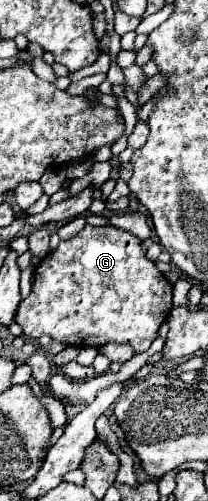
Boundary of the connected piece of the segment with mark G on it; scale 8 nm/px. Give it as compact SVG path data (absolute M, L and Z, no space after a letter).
M86 225L76 237L60 241L42 263L34 269L34 287L20 303L16 323L22 325L26 339L36 341L40 335L50 335L54 341L74 347L102 347L106 343L128 343L136 353L148 351L158 335L160 325L172 309L172 283L158 271L156 263L146 257L142 241L116 227Z

